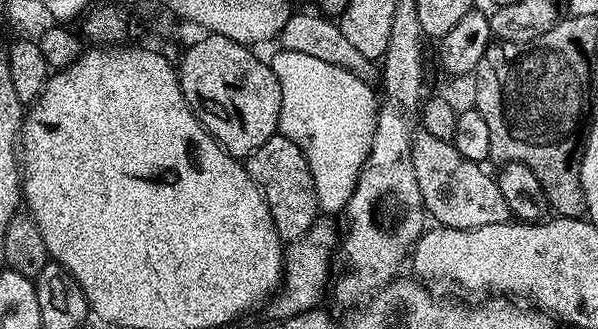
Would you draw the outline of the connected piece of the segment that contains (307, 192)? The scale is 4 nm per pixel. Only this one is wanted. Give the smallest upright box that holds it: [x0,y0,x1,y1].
[245,134,321,242]

